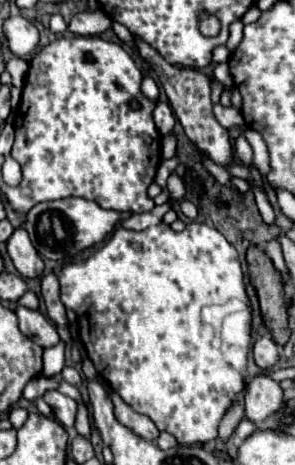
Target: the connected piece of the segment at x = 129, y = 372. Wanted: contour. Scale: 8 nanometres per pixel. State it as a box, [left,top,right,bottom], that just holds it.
[59,222,251,444]

